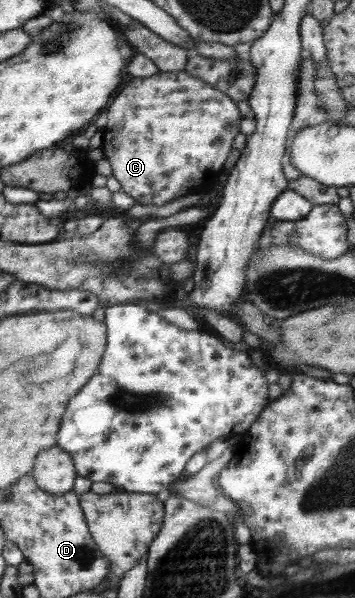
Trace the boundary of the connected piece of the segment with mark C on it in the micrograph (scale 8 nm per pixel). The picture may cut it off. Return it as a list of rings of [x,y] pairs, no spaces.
[[[173,71],[173,72],[157,72],[151,77],[135,78],[132,77],[128,83],[125,83],[123,87],[116,92],[115,97],[111,100],[111,105],[107,107],[106,111],[107,125],[101,130],[101,144],[100,149],[102,155],[111,166],[111,174],[120,184],[120,190],[123,193],[129,195],[129,197],[135,200],[135,203],[143,205],[165,205],[169,201],[177,199],[183,195],[192,193],[202,193],[212,185],[213,181],[221,173],[223,163],[227,159],[227,153],[231,149],[231,141],[235,138],[237,133],[240,133],[240,119],[241,112],[238,109],[237,104],[230,99],[225,92],[219,91],[213,85],[206,84],[203,80],[198,80],[194,76],[189,75],[185,71]]]

